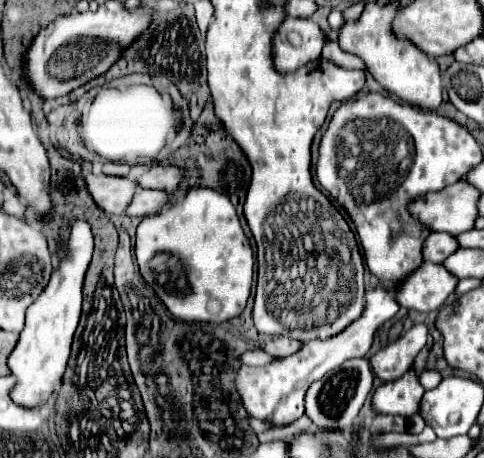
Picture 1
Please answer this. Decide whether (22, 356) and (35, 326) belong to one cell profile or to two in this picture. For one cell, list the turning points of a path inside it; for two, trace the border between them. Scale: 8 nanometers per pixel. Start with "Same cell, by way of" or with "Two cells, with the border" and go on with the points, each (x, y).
Same cell, by way of (25, 341)

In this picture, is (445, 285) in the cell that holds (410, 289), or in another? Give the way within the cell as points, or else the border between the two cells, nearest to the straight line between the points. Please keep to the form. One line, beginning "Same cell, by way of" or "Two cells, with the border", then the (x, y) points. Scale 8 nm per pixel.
Same cell, by way of (422, 274)

